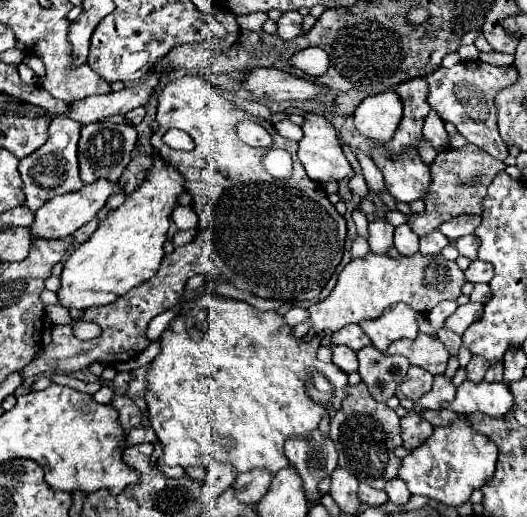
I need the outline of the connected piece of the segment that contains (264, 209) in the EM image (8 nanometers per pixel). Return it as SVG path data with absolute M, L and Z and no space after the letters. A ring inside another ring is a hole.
M184 75L170 81L160 91L156 121L158 129L150 143L160 157L174 163L184 175L186 191L192 195L194 211L200 217L198 231L204 229L204 237L196 233L194 241L184 247L176 247L170 255L170 263L166 255L160 271L156 271L148 283L128 291L128 295L122 295L116 303L84 311L82 321L94 321L102 327L100 337L82 341L74 335L72 325L54 325L52 343L44 349L40 359L30 361L22 369L24 377L36 377L52 369L74 373L92 363L114 365L138 357L150 345L150 339L146 337L150 319L174 307L184 295L186 281L198 273L206 277L206 286L212 293L218 283L230 283L240 291L250 291L266 299L304 301L316 299L338 267L344 251L346 221L328 201L322 185L306 175L296 157L296 141L278 135L270 121L238 109L200 75ZM242 119L252 119L270 129L274 147L286 149L292 155L294 175L290 179L268 175L260 165L266 149L250 147L238 139L234 127ZM170 127L184 129L194 139L196 149L178 151L162 143L162 135Z

